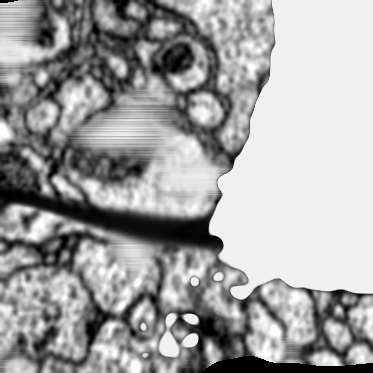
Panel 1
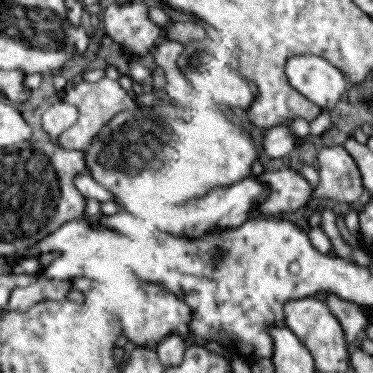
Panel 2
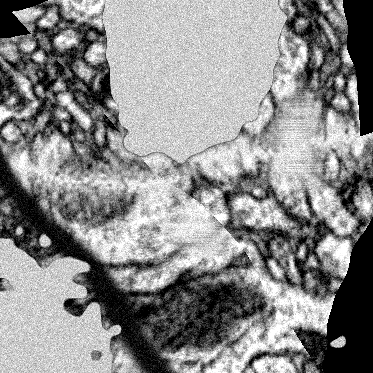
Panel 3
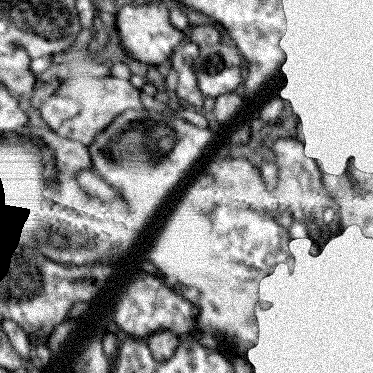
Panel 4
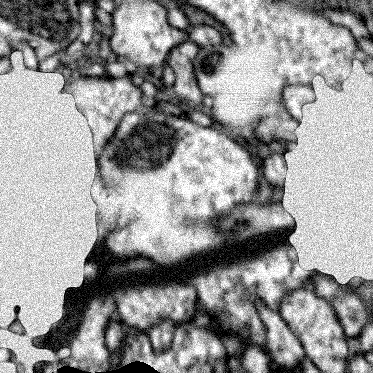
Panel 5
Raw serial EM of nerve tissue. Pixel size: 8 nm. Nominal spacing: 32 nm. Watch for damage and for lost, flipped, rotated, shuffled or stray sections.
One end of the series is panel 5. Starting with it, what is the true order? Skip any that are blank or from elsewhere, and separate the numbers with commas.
5, 4, 2, 1, 3

